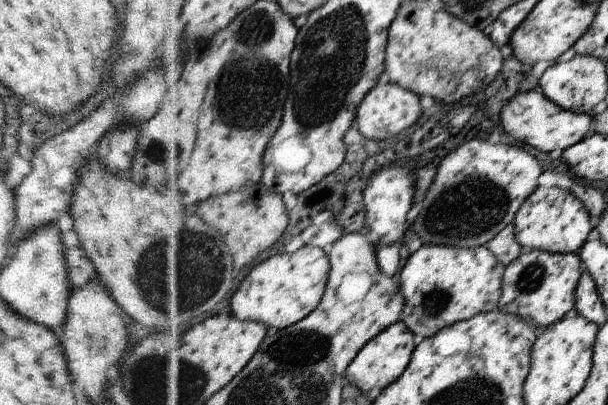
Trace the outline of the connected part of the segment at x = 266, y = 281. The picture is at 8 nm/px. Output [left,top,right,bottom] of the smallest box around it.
[225,245,331,330]

